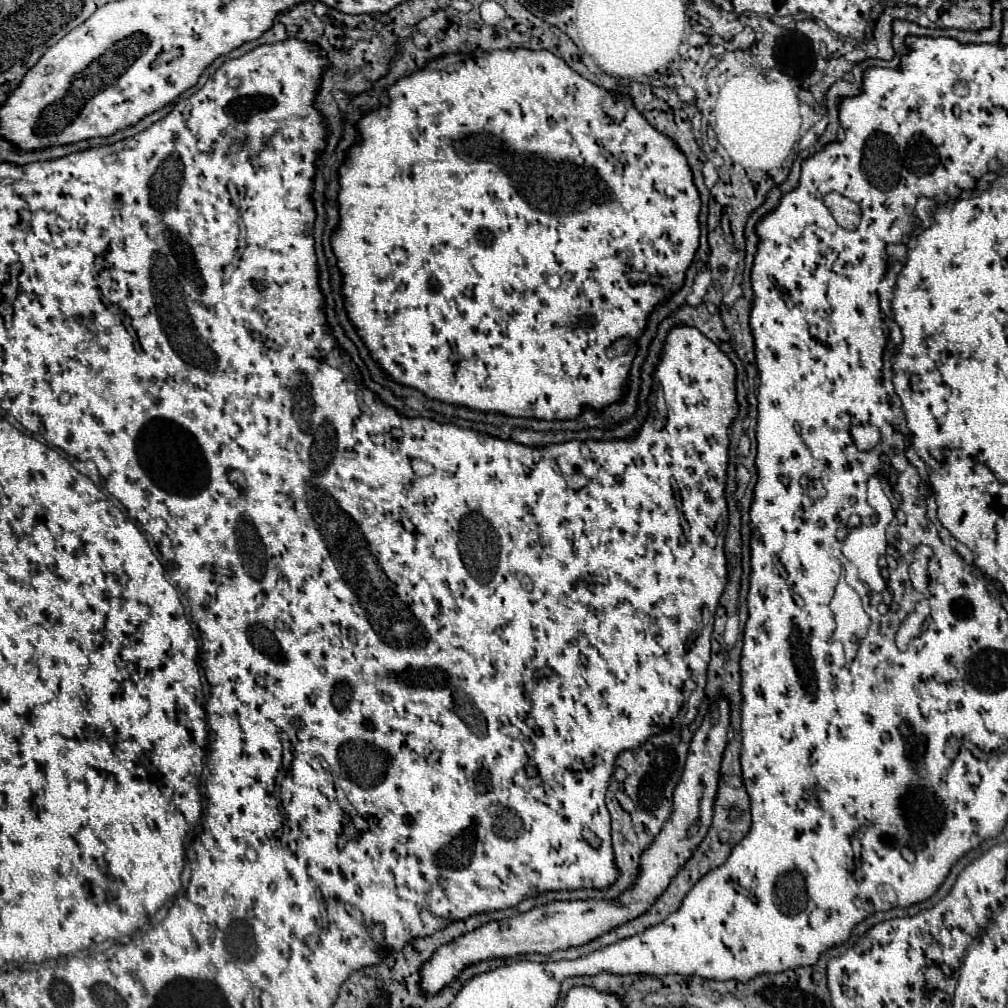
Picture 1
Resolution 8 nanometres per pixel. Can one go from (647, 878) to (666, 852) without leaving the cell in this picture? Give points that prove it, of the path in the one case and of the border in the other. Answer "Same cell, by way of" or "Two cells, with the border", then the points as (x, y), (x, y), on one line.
Same cell, by way of (654, 871), (659, 862)

